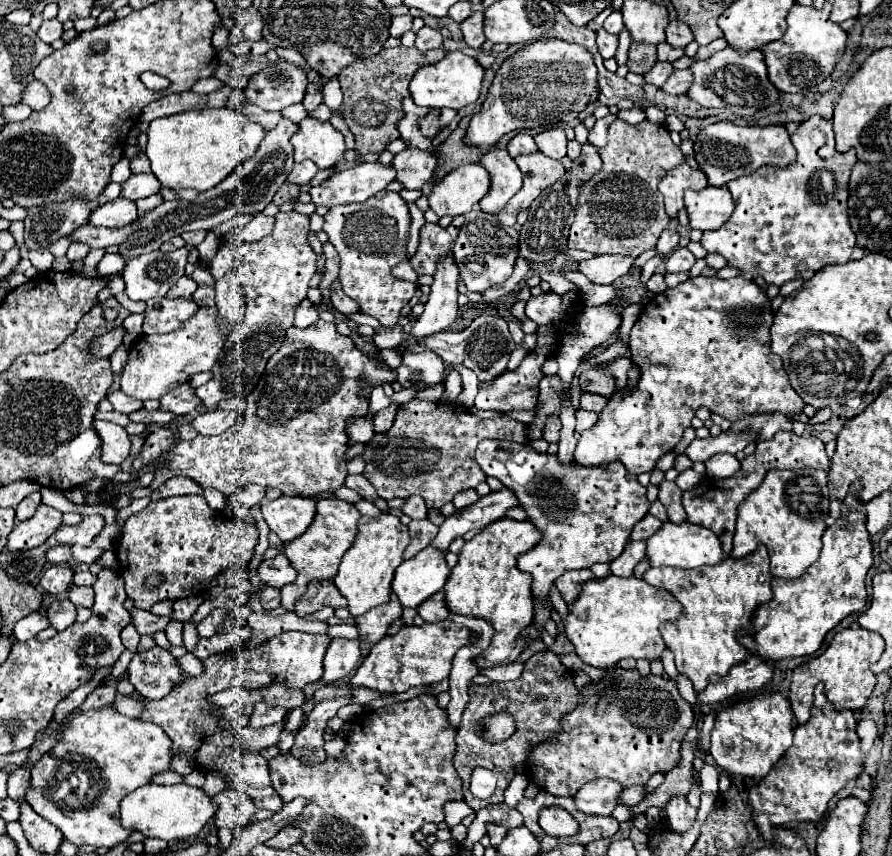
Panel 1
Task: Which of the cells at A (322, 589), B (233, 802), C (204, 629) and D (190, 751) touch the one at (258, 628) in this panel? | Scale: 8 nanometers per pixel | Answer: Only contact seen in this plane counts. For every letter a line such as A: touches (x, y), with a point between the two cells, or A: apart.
A: touches (298, 615)
B: apart
C: apart
D: touches (285, 632)

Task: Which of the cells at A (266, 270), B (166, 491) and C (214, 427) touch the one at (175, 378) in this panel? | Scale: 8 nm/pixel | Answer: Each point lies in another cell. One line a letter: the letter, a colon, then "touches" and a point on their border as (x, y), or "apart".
A: touches (219, 352)
B: apart
C: apart

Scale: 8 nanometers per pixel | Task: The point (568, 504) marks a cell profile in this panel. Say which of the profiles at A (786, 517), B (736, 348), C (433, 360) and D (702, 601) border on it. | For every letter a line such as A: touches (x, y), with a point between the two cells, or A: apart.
A: apart
B: touches (604, 463)
C: apart
D: apart

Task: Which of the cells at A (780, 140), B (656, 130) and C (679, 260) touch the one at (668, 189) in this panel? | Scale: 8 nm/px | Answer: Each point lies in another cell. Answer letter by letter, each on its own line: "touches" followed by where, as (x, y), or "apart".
A: touches (704, 174)
B: touches (662, 194)
C: apart

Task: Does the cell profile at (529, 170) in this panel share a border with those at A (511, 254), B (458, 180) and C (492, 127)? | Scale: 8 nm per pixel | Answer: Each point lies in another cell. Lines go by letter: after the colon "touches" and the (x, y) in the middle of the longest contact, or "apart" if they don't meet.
A: touches (501, 222)
B: apart
C: apart

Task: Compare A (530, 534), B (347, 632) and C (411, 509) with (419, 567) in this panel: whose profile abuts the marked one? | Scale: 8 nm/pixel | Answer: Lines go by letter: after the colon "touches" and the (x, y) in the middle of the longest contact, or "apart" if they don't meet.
A: touches (446, 579)
B: apart
C: apart

